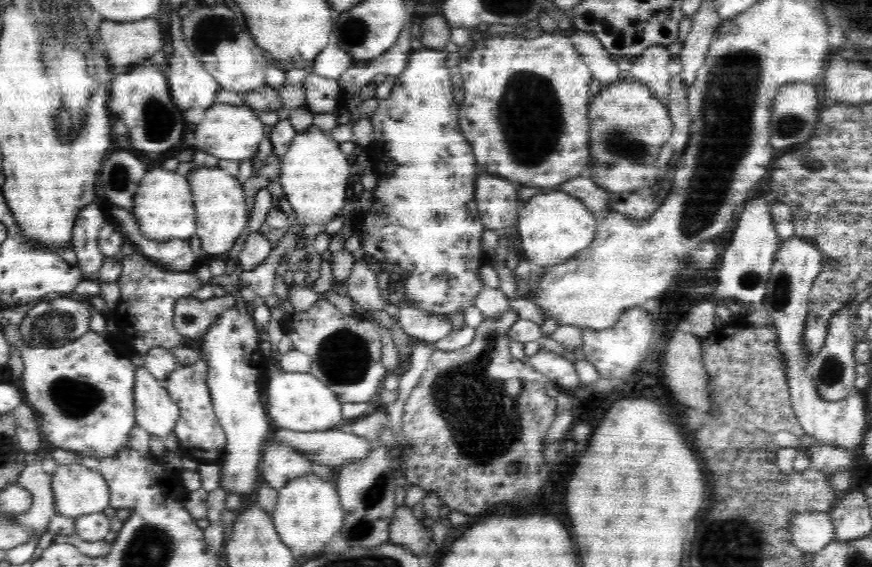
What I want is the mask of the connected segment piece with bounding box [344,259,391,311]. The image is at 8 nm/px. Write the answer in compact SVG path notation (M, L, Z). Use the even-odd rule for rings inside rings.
M368 259L355 261L344 286L350 298L365 310L391 310L386 300L380 296L378 279L370 269Z

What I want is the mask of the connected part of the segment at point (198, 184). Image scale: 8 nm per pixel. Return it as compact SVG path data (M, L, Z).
M196 166L188 178L196 215L196 232L201 240L203 260L225 257L248 222L243 186L218 166Z

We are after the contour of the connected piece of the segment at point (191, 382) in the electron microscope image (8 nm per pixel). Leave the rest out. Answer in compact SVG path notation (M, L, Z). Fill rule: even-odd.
M200 358L191 365L178 366L163 380L168 394L180 409L179 419L173 432L179 446L188 450L190 458L197 460L216 458L227 446L224 429L212 408L210 391L206 384L207 374L207 362Z

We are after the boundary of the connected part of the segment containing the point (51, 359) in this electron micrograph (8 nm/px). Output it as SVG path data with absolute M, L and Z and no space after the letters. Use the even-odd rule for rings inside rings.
M7 324L3 334L6 335L10 346L16 346L21 351L25 366L21 374L25 401L36 411L41 431L48 438L48 442L55 447L93 457L115 455L122 447L128 447L130 431L137 424L134 398L137 367L112 345L110 337L90 331L62 346L32 348L23 343L18 328L14 325Z

